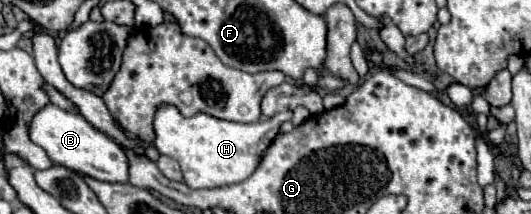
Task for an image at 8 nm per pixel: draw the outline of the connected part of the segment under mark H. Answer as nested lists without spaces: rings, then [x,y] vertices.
[[[160,104],[154,114],[154,142],[152,146],[180,164],[184,182],[190,188],[218,188],[226,184],[238,184],[246,180],[254,168],[258,168],[258,156],[276,138],[282,122],[290,120],[292,112],[278,112],[272,118],[258,120],[254,124],[238,124],[214,118],[206,112],[196,112],[184,118],[172,104]]]

